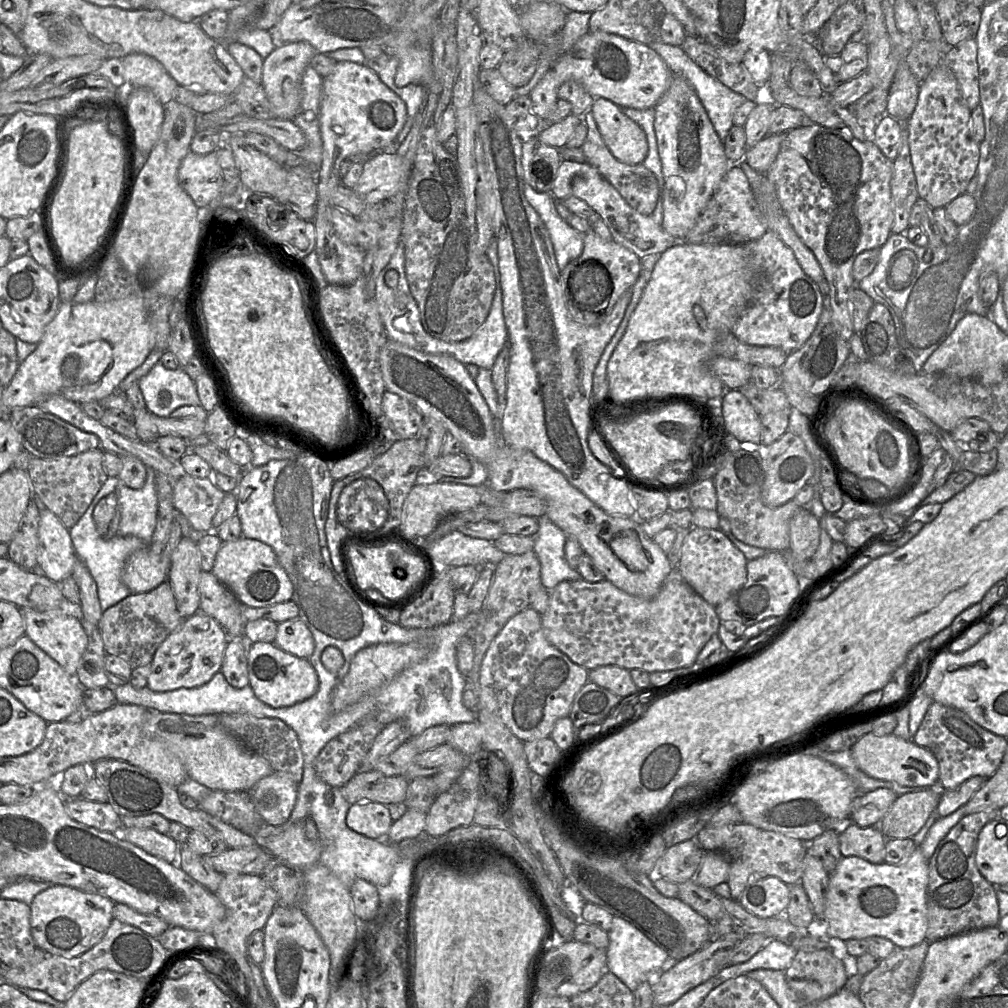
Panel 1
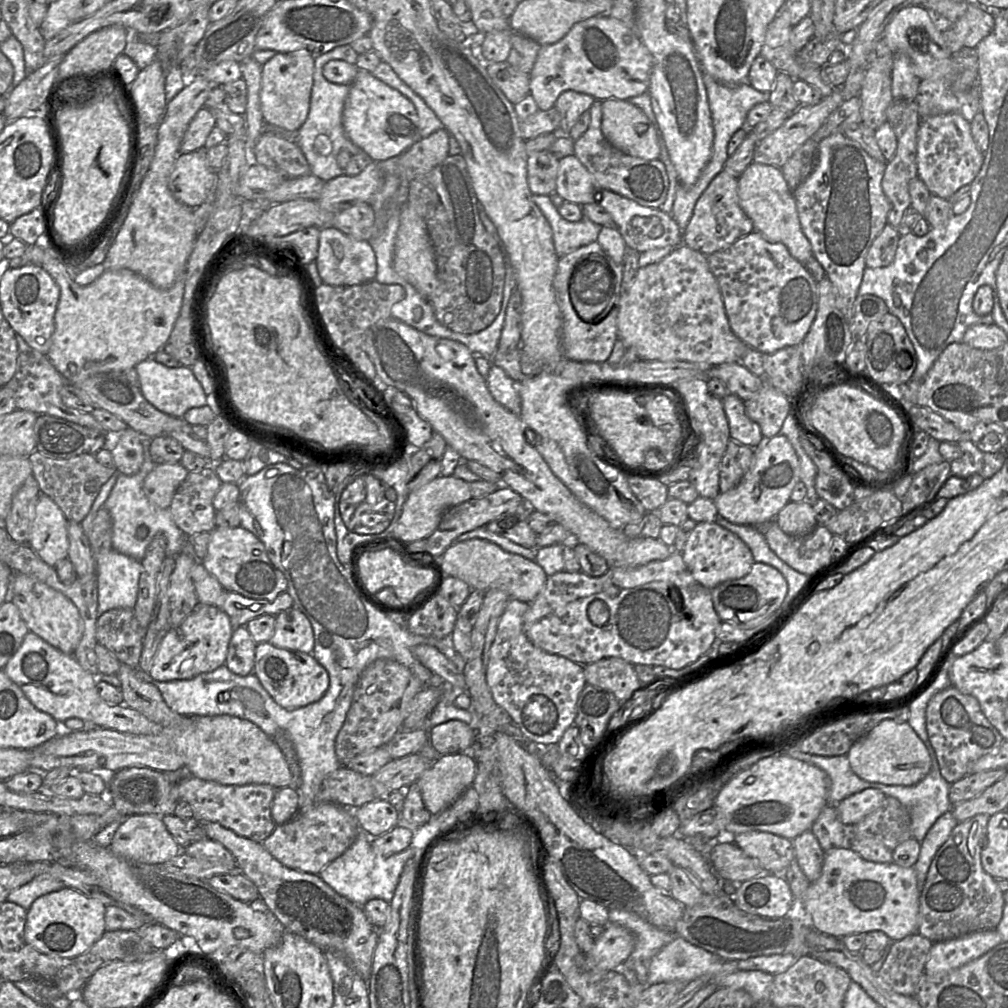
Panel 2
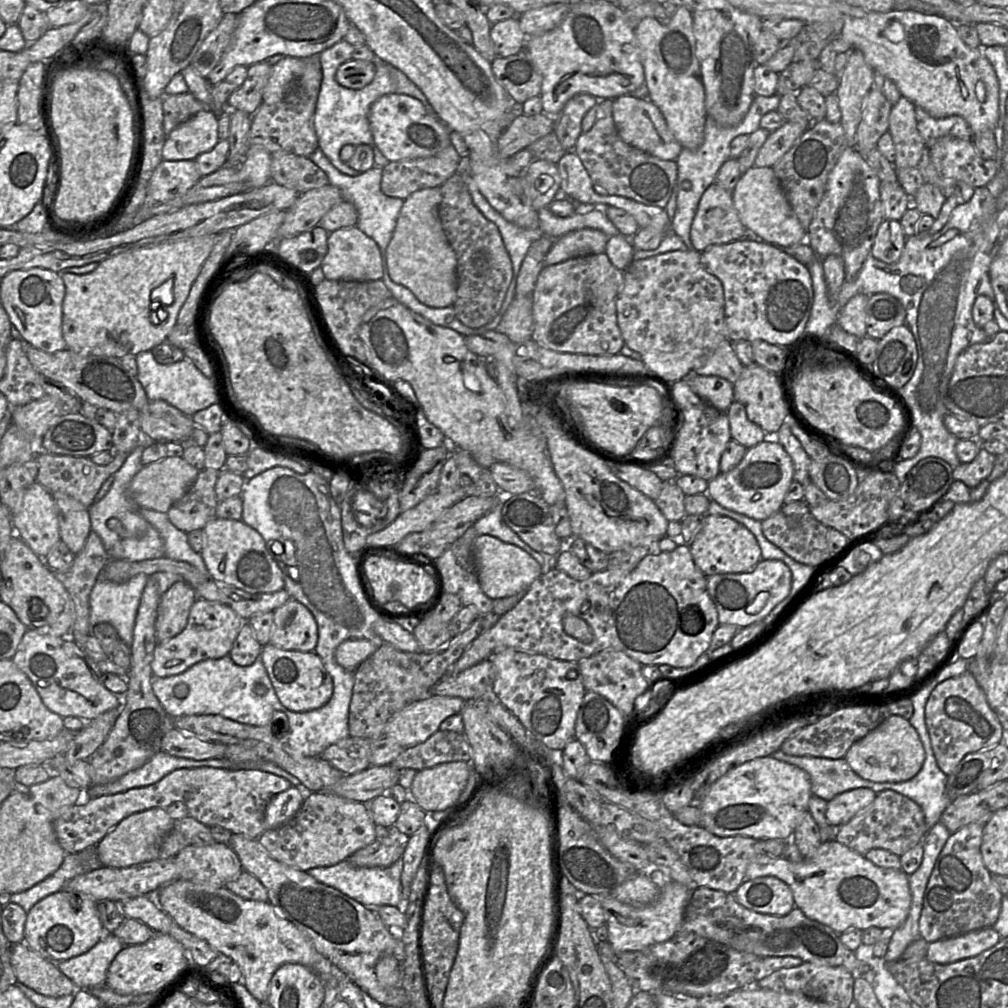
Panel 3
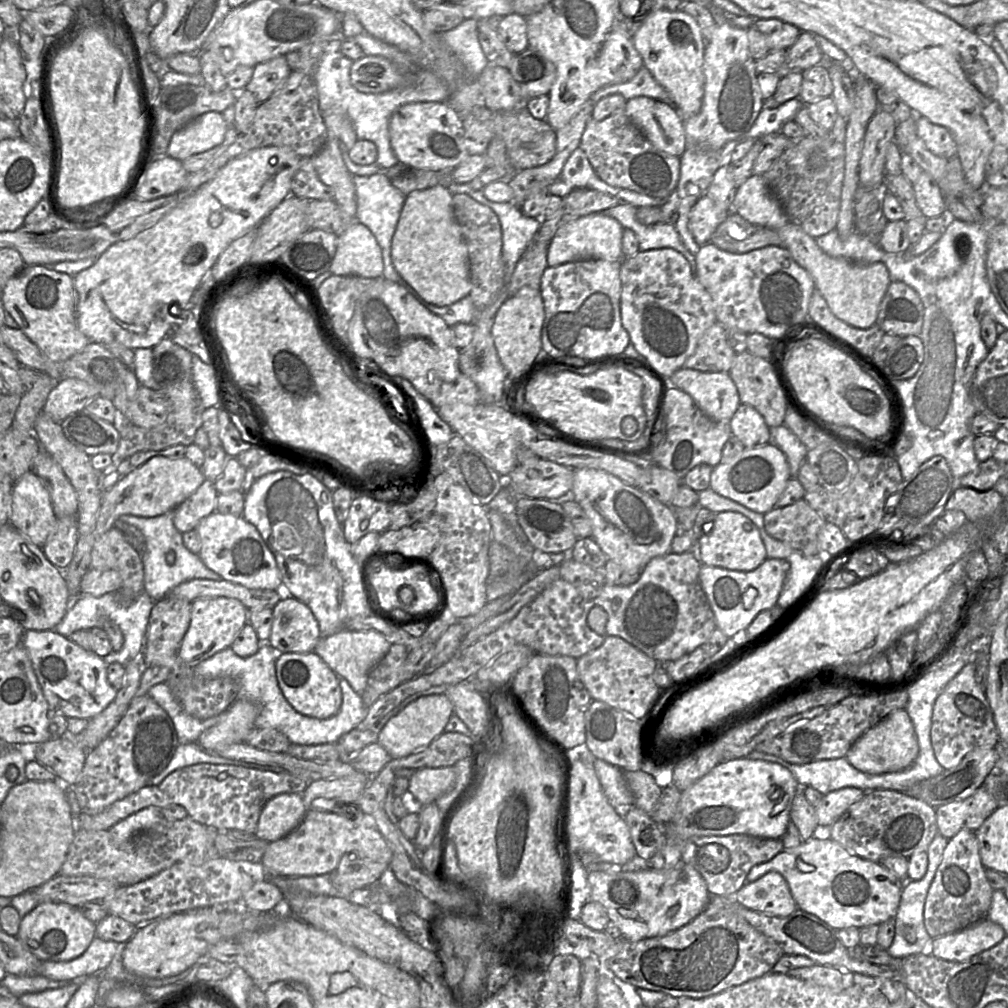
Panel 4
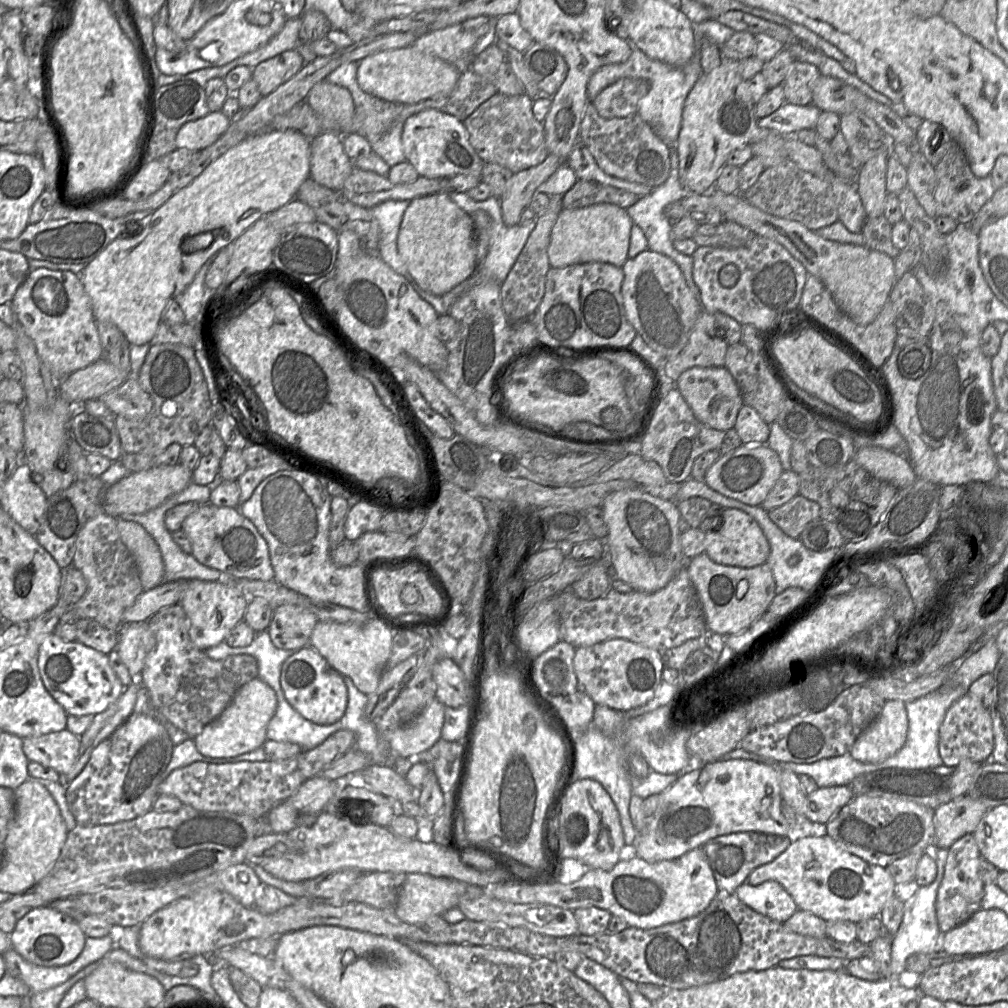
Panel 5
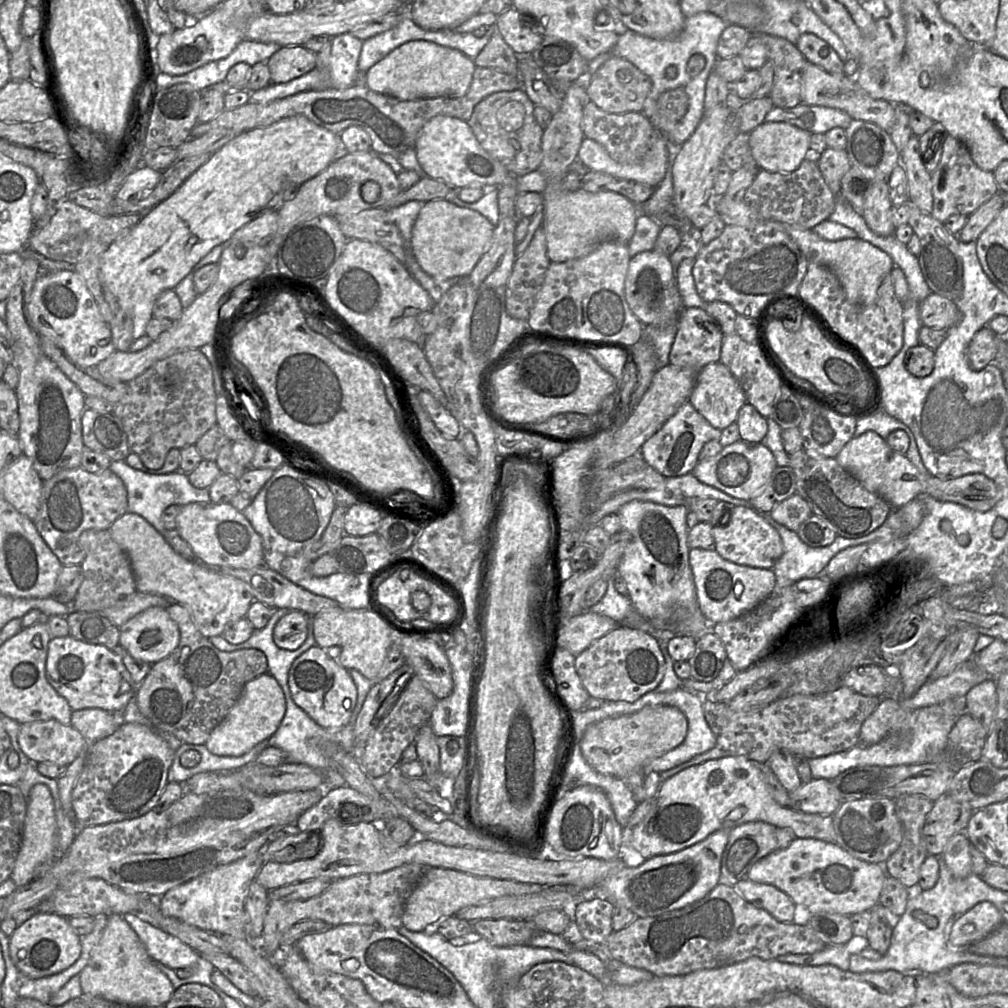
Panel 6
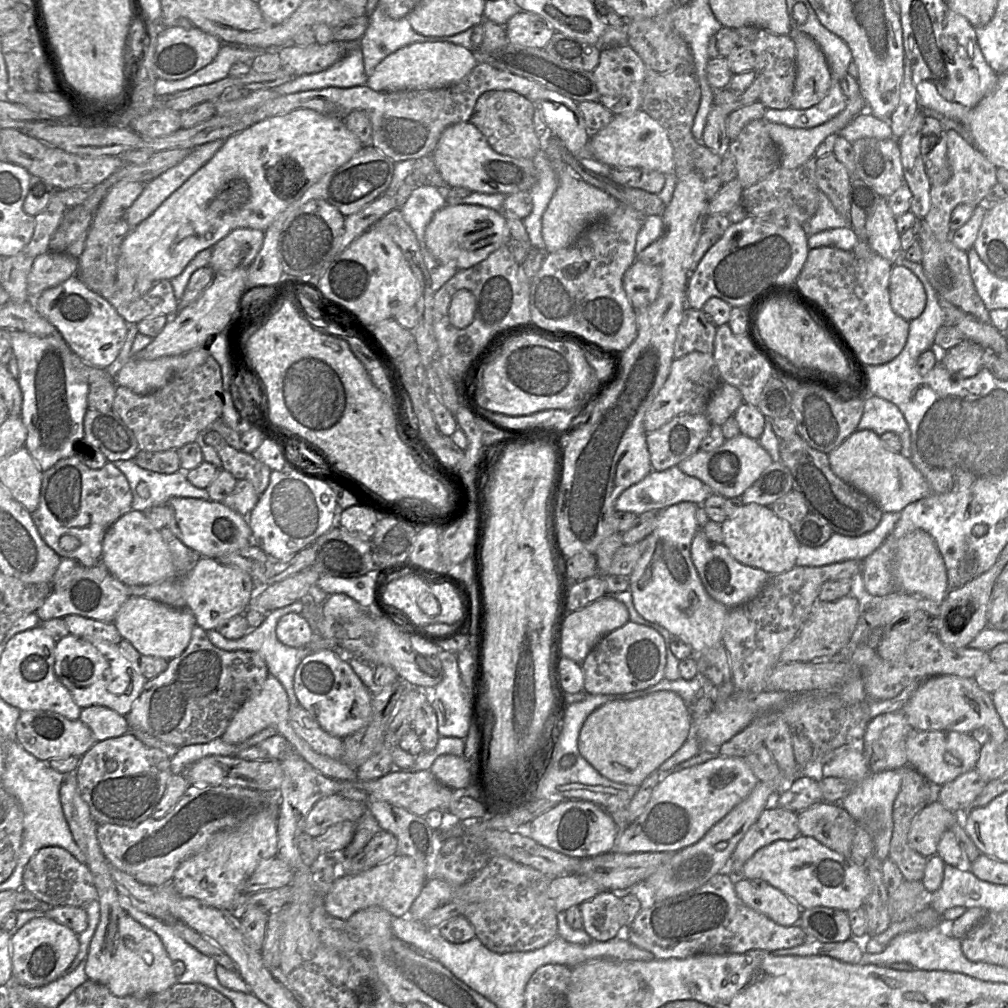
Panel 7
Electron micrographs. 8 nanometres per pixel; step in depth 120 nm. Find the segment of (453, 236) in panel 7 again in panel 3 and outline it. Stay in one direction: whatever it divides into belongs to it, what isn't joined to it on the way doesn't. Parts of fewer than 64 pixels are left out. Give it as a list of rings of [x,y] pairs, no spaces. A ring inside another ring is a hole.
[[[440,187],[412,193],[401,208],[396,228],[387,247],[390,278],[410,289],[423,304],[433,308],[453,306],[457,297],[457,258],[439,217]]]

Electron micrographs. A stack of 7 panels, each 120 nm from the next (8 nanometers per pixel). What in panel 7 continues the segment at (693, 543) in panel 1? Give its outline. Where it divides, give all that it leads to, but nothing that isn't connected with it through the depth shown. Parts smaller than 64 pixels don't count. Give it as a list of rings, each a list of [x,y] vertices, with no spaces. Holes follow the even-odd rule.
[[[756,503],[744,504],[733,519],[721,524],[723,544],[738,562],[753,568],[762,569],[770,575],[791,570],[796,565],[800,547],[792,526],[779,518],[770,508]]]

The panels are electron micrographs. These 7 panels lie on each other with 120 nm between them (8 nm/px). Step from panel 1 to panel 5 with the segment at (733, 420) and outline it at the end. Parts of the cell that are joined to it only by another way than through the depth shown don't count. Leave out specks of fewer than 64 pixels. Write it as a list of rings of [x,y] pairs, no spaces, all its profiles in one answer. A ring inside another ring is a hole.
[[[744,404],[738,412],[734,429],[743,445],[767,445],[770,426],[748,405]]]

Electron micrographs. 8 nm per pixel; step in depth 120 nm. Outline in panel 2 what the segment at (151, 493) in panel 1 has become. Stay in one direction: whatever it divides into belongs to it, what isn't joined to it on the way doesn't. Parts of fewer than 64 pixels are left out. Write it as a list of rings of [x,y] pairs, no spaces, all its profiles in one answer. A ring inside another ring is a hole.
[[[144,439],[144,461],[140,470],[135,475],[130,476],[118,473],[116,483],[103,504],[113,521],[112,549],[140,562],[147,547],[157,534],[163,534],[166,537],[166,556],[175,557],[182,552],[187,540],[187,536],[176,525],[170,509],[155,506],[148,500],[143,491],[143,482],[154,467],[155,463],[150,456],[148,439]],[[140,526],[146,526],[149,530],[147,537],[142,540],[137,539],[135,535]]]

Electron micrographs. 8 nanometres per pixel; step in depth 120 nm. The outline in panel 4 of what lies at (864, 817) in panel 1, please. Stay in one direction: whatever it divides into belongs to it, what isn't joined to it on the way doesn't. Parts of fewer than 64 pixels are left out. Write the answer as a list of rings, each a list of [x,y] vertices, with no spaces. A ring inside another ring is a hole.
[[[843,787],[823,795],[815,807],[818,824],[831,826],[852,804],[861,800],[865,793],[857,787]]]

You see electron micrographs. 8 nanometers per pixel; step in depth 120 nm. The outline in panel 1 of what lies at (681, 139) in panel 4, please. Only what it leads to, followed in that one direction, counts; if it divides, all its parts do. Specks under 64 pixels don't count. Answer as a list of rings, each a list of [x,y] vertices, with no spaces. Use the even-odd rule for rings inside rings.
[[[594,98],[589,110],[595,119],[600,135],[612,155],[625,164],[641,164],[648,153],[647,137],[643,129],[626,116],[622,108],[605,98]]]

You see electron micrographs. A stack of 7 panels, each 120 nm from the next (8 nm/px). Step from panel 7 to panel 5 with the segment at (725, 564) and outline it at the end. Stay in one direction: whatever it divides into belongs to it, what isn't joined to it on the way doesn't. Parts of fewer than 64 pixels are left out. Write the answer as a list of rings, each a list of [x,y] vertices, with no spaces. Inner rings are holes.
[[[704,552],[691,559],[687,559],[686,568],[689,578],[702,602],[707,629],[710,629],[721,636],[738,634],[750,627],[768,610],[769,605],[776,596],[775,580],[767,562],[752,568],[728,566],[714,562]]]

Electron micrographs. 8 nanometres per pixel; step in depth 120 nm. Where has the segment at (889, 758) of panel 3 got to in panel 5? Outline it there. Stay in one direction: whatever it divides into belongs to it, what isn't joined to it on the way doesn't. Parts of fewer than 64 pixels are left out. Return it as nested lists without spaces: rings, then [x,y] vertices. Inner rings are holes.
[[[886,701],[880,714],[857,737],[849,754],[863,763],[879,763],[896,754],[908,733],[906,703]]]

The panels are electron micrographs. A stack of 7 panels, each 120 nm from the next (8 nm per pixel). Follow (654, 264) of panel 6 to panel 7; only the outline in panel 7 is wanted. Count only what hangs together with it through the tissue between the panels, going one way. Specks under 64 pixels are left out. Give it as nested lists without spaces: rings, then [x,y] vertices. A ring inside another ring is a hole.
[[[635,260],[623,276],[623,287],[634,309],[642,309],[657,298],[661,286],[660,265]]]

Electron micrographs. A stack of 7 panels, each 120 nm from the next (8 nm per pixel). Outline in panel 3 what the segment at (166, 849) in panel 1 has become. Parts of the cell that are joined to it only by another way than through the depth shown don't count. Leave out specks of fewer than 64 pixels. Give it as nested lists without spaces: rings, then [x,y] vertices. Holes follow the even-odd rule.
[[[151,808],[124,818],[96,845],[104,867],[126,868],[158,859],[165,836],[172,831],[174,821],[165,808]]]

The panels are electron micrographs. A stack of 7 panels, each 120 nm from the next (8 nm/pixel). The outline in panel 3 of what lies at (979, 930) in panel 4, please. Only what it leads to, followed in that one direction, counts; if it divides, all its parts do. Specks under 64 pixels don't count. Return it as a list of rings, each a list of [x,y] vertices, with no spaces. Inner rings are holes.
[[[983,928],[929,943],[925,958],[932,963],[951,964],[981,954],[1001,938],[994,928]]]

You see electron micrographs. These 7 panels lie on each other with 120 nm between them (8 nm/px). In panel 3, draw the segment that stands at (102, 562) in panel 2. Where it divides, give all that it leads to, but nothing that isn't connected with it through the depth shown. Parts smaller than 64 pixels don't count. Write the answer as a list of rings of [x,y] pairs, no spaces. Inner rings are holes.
[[[139,574],[123,584],[99,577],[90,594],[90,626],[109,623],[129,648],[148,576]]]

